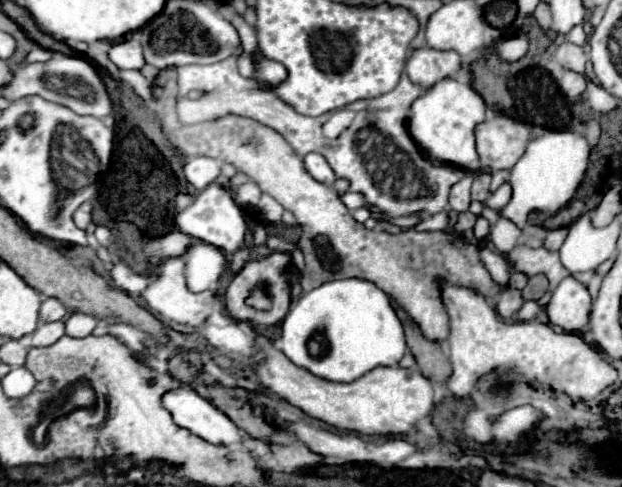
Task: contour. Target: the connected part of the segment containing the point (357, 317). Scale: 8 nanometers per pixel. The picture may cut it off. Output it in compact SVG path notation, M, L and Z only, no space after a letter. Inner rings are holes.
M365 279L329 281L301 295L281 323L281 349L295 365L339 383L351 383L379 365L397 365L407 351L389 297Z

